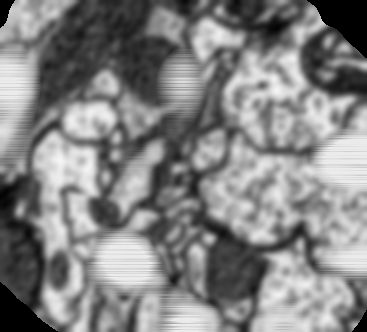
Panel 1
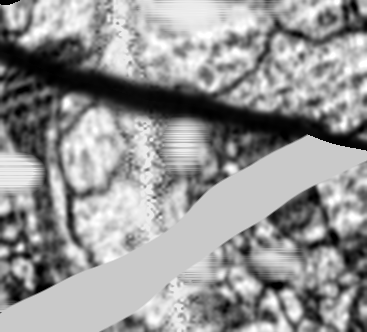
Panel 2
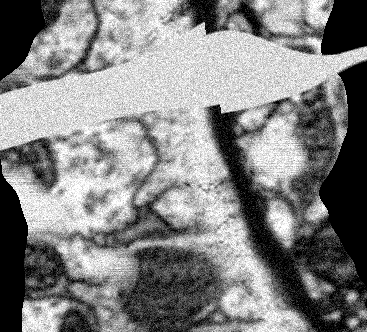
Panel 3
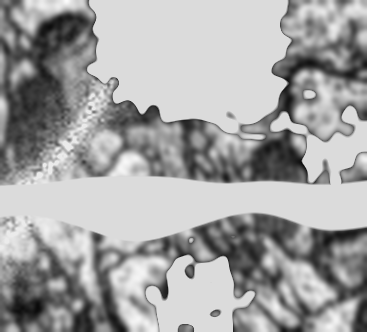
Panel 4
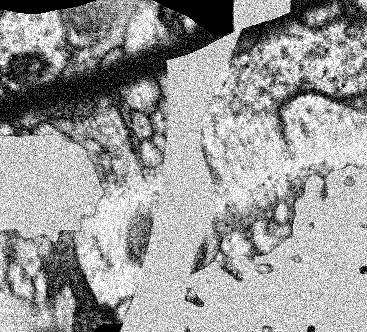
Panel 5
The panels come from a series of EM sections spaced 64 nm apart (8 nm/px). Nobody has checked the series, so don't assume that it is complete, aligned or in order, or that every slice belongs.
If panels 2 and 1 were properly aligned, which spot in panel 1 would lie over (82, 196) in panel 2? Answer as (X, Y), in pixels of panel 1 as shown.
(61, 137)

